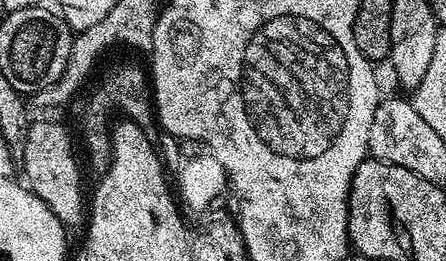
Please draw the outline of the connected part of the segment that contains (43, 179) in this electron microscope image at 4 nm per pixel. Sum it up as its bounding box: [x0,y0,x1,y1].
[21,122,85,229]

